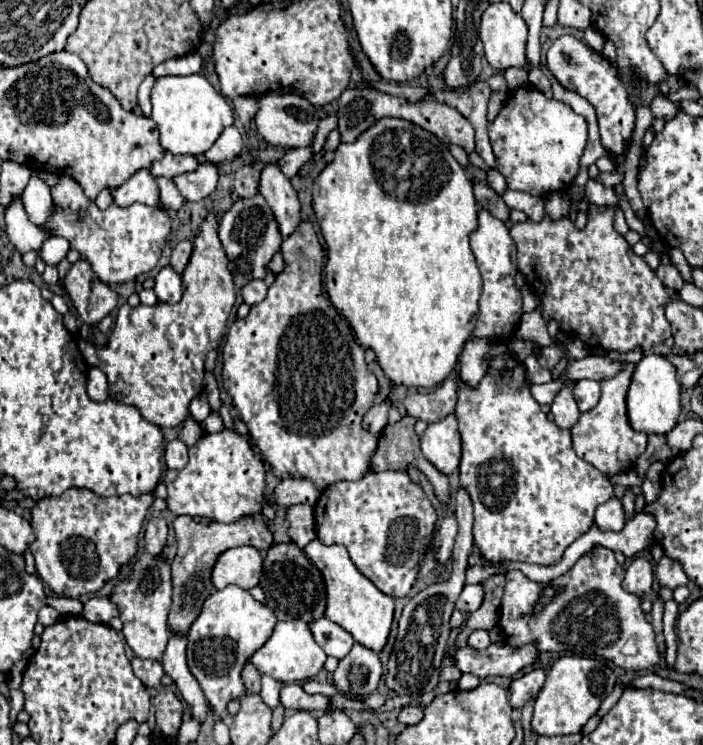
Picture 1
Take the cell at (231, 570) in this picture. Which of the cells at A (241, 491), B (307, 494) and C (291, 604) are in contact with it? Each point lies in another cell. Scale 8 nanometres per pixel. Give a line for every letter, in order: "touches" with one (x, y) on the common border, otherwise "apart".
A: apart
B: apart
C: touches (261, 569)

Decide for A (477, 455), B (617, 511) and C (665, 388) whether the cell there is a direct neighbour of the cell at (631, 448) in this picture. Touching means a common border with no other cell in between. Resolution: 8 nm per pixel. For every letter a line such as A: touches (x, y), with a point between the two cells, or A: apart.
A: touches (584, 459)
B: apart
C: touches (626, 406)

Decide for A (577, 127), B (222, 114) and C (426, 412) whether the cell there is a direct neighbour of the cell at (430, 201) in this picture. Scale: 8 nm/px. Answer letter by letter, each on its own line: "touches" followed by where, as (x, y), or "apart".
A: apart
B: apart
C: touches (434, 387)

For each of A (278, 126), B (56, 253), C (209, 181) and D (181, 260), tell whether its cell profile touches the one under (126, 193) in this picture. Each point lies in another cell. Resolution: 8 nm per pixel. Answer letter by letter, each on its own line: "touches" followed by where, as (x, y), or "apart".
A: apart
B: apart
C: apart
D: apart

